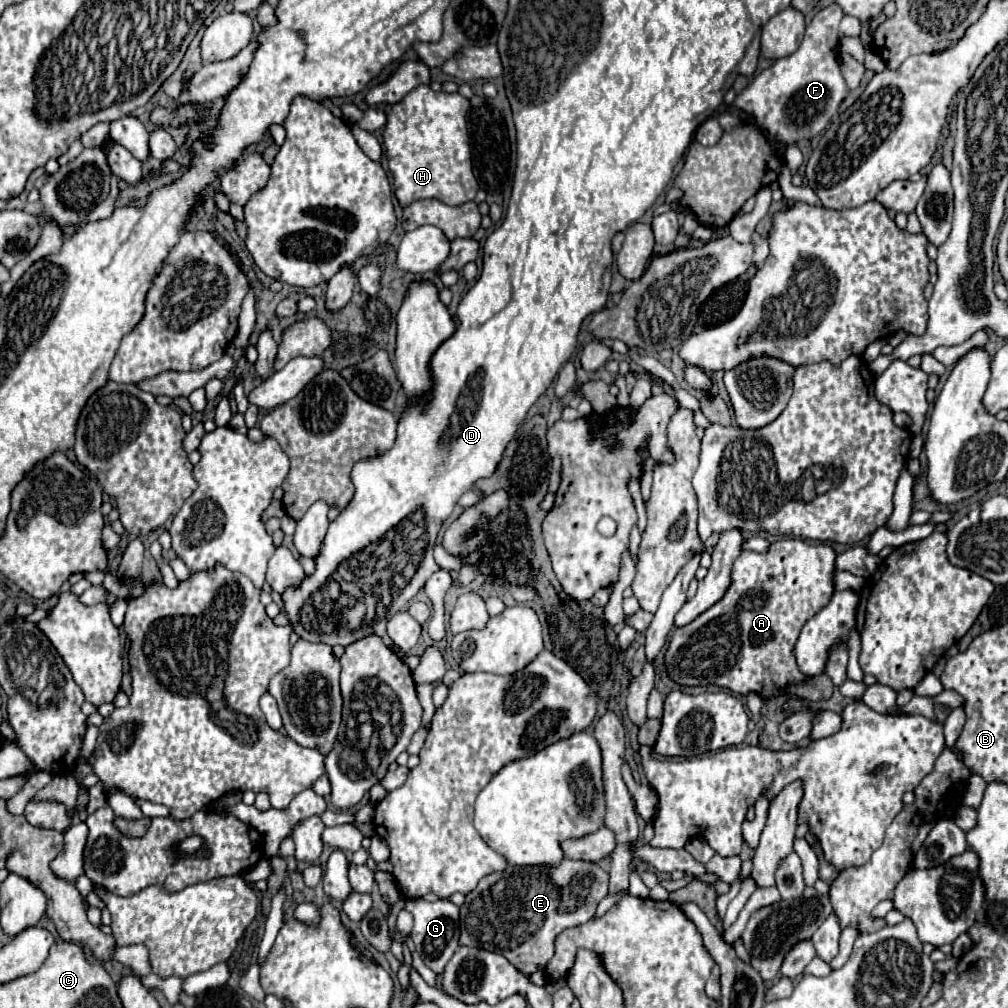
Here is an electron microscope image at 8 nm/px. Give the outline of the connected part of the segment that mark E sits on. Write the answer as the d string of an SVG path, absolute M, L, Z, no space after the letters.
M563 859L559 867L507 867L501 873L491 873L479 881L479 885L467 893L461 905L461 937L459 945L479 947L493 953L503 953L503 957L515 965L521 973L531 975L545 969L555 953L555 939L565 929L587 923L599 901L607 895L609 875L597 863L583 863L573 859Z

